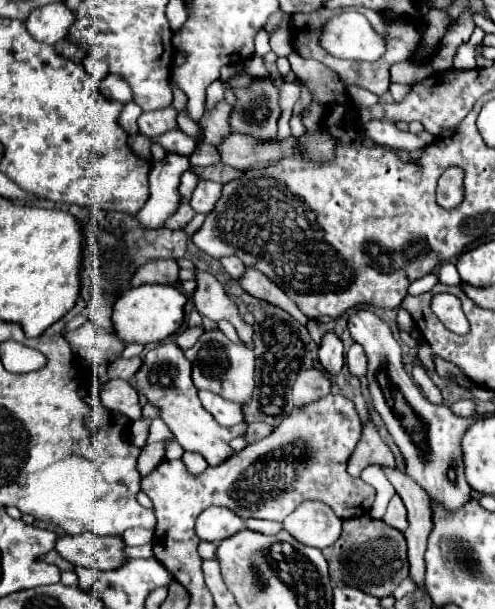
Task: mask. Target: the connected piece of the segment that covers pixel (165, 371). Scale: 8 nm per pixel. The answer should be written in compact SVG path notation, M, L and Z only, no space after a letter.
M173 341L157 345L155 349L151 349L145 355L143 365L135 373L135 381L131 385L139 395L145 395L149 403L159 407L161 419L169 425L169 429L173 431L179 445L185 451L201 453L211 467L219 465L219 461L225 461L225 457L229 457L233 453L229 447L230 441L237 436L243 436L247 429L248 424L245 421L229 427L229 429L221 427L221 425L217 425L217 421L213 421L211 413L203 409L203 405L197 397L197 387L191 381L189 359L183 355L183 351Z

